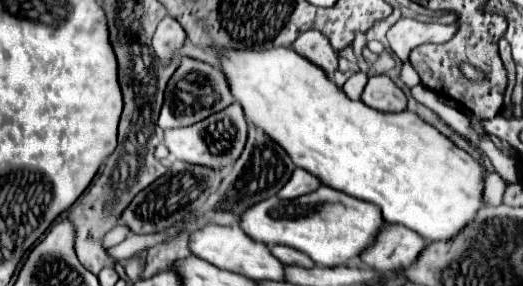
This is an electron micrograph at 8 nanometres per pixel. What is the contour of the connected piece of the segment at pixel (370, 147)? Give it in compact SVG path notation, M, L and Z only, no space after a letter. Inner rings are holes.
M291 48L227 52L227 56L221 56L221 68L227 72L227 80L231 78L231 92L235 100L241 102L249 122L259 124L267 136L279 140L291 160L299 168L317 176L321 184L377 204L387 224L401 224L417 232L427 242L441 242L453 240L473 222L477 210L483 208L485 164L455 146L447 136L437 132L437 128L427 124L415 112L403 110L387 114L373 110L363 102L349 100L343 90L325 76L325 72L319 72L319 68L307 64L307 60L291 52Z

